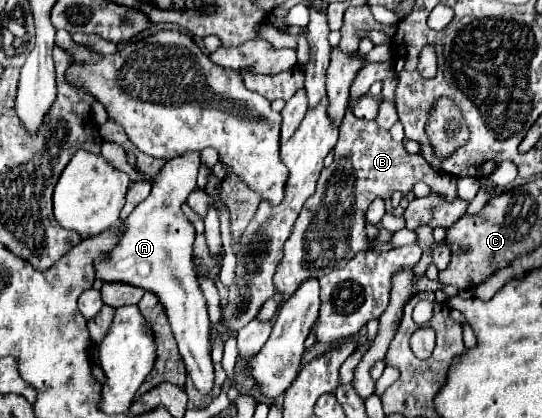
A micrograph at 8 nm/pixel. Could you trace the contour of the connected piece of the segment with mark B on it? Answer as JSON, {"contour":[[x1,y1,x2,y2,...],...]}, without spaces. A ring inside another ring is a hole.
{"contour":[[392,62,366,64,350,90,350,102,340,124,340,138,334,148,334,162,322,170,316,192,306,200,300,216,294,222,292,234,284,244,284,256,276,266,274,286,276,294,288,298,300,282,308,278,322,278,324,274,346,266,356,250,368,248,366,220,364,214,374,198,390,198,394,192,408,194,416,182,426,182,432,192,444,194,446,198,456,198,456,178,444,172,432,170,432,166,422,158,422,154,406,152,402,142,394,142,390,132,380,128,376,122,364,122,354,116,352,108,356,102,368,94,376,80,394,78]]}

